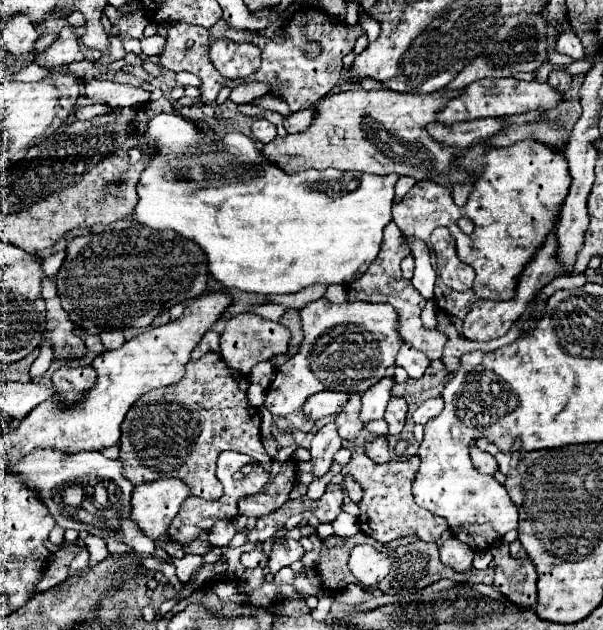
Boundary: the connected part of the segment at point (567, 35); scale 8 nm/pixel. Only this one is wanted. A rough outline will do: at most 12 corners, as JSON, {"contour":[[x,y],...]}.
{"contour":[[566,30],[558,38],[560,54],[584,60],[586,50],[580,38]]}

